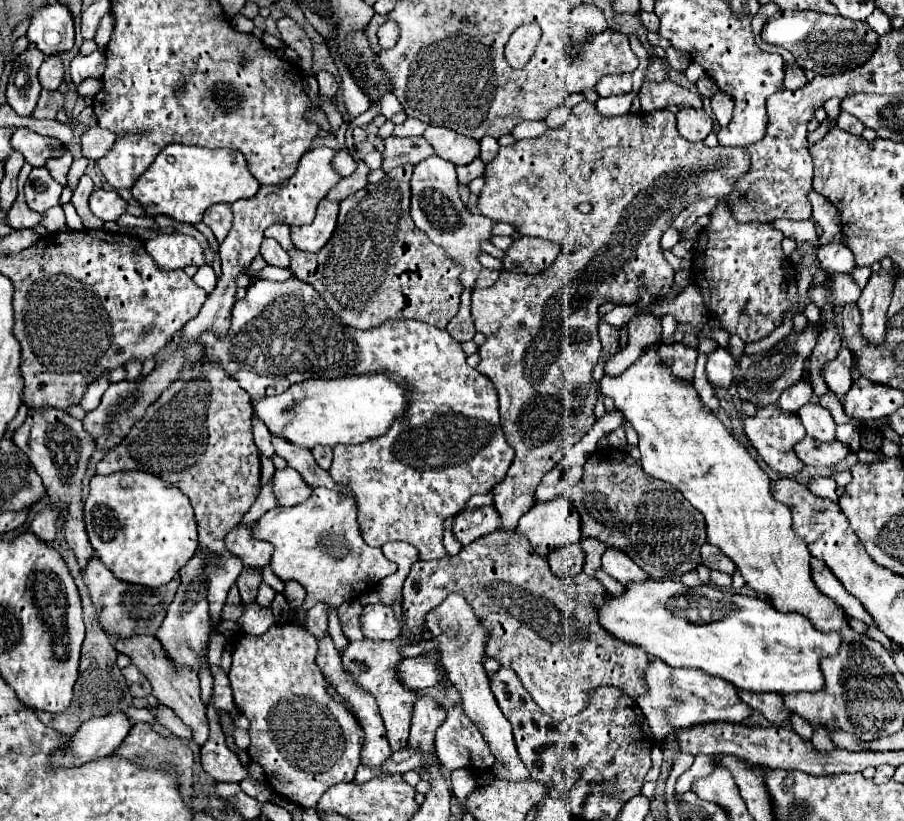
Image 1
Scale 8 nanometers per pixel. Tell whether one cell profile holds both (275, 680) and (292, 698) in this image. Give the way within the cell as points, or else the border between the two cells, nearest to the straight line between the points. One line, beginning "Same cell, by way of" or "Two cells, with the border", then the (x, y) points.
Same cell, by way of (279, 687)

